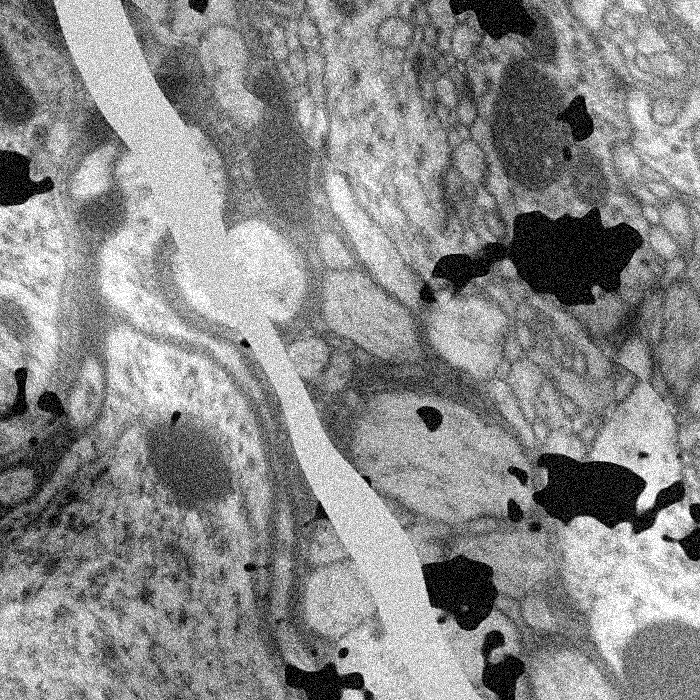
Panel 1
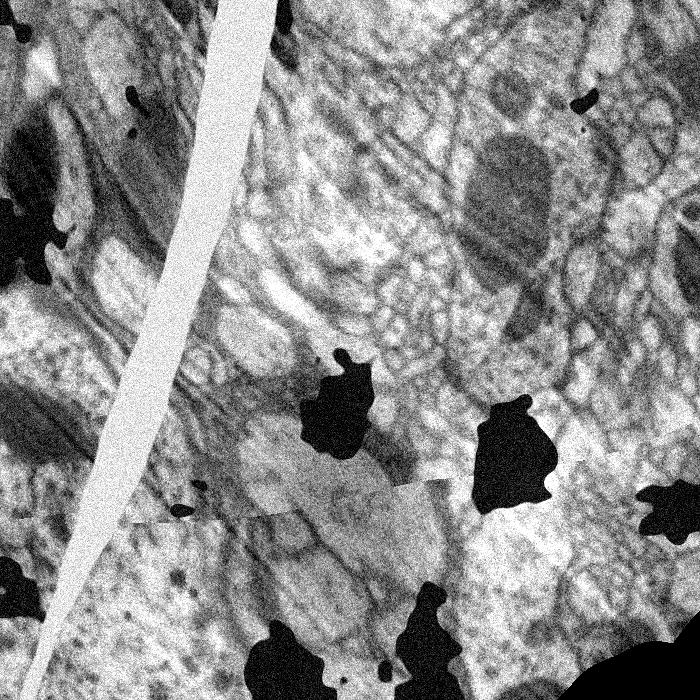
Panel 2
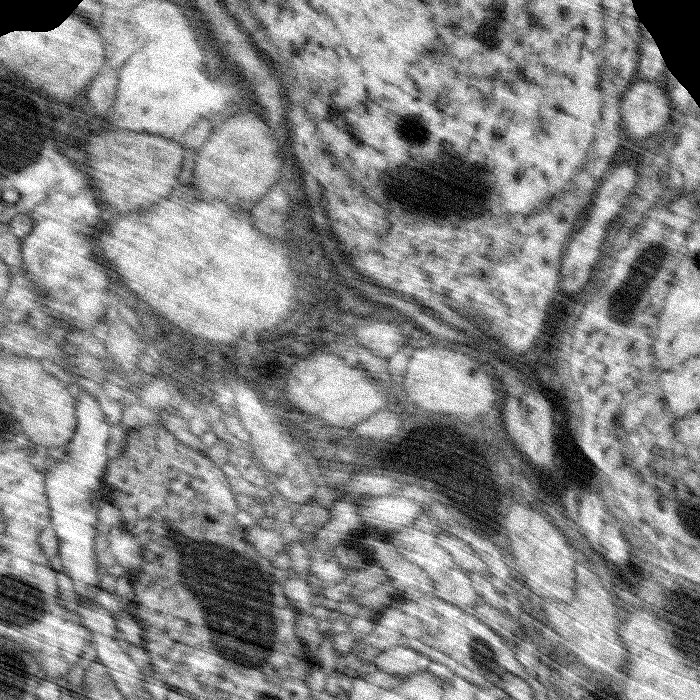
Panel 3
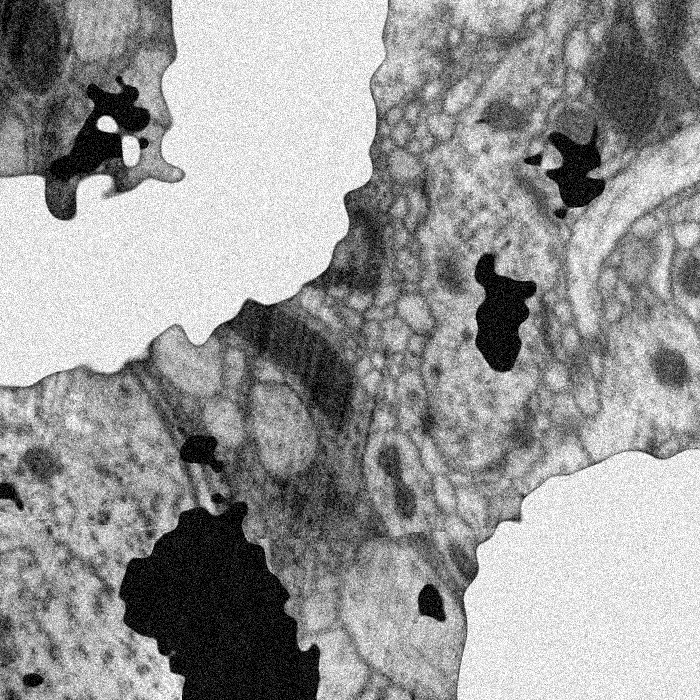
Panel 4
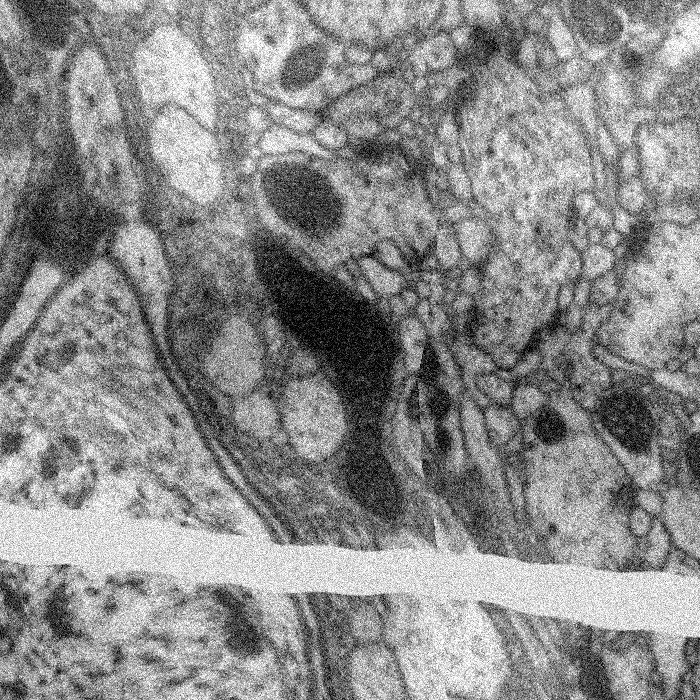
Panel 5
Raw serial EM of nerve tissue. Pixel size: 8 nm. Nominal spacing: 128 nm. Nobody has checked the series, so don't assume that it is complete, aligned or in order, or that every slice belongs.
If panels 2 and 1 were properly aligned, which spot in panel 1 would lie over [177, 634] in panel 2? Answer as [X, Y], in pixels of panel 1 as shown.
[244, 666]

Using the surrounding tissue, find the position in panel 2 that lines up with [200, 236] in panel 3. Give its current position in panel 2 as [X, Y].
[377, 553]

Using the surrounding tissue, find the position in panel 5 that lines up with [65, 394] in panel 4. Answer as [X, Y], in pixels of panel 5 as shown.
[93, 384]

